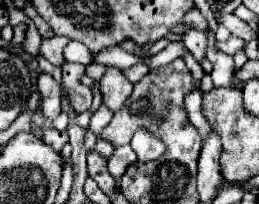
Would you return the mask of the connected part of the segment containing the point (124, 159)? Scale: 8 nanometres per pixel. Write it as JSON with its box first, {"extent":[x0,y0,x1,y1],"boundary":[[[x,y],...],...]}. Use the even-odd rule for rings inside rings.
{"extent":[106,145,136,181],"boundary":[[[122,145],[122,147],[114,149],[110,159],[106,161],[106,167],[108,167],[108,173],[118,181],[124,175],[124,171],[128,169],[128,165],[132,165],[134,161],[136,161],[136,153],[132,151],[132,147]]]}

